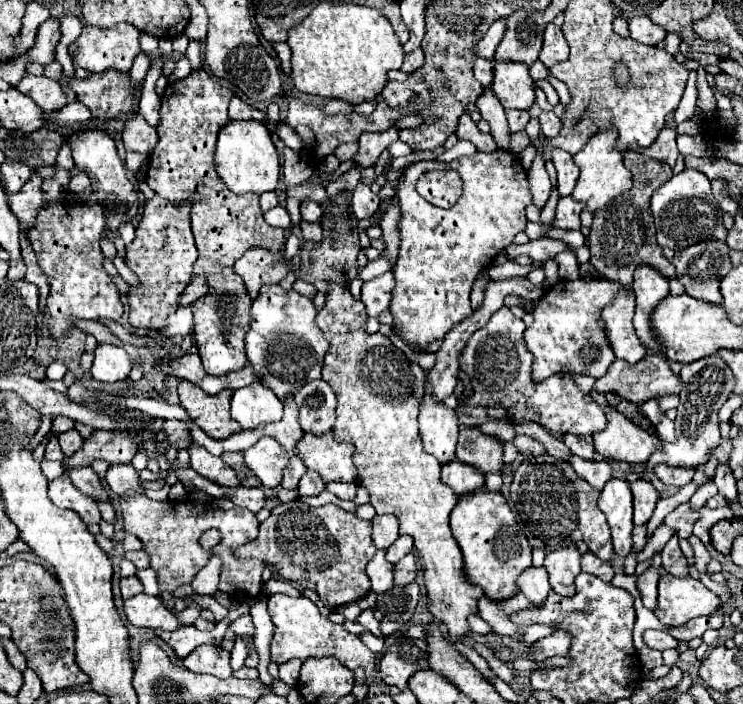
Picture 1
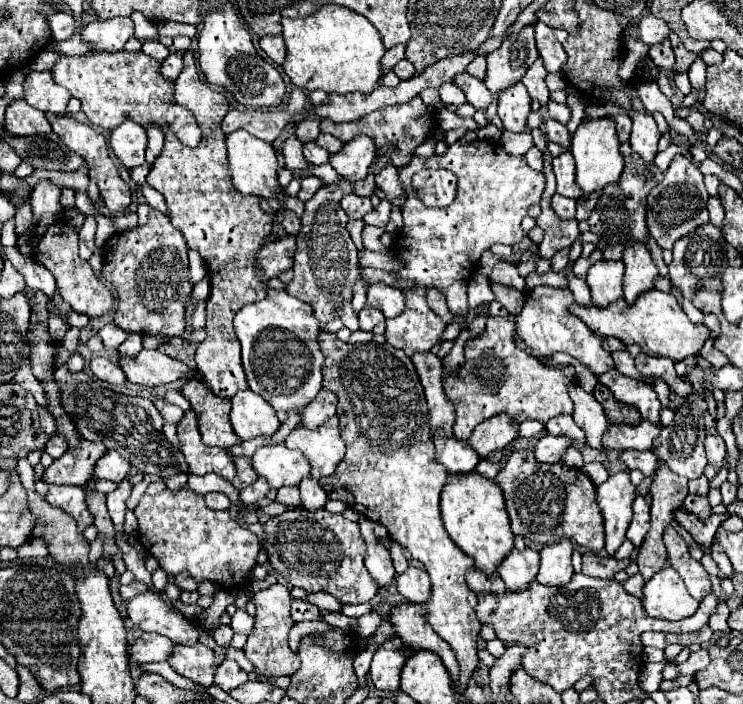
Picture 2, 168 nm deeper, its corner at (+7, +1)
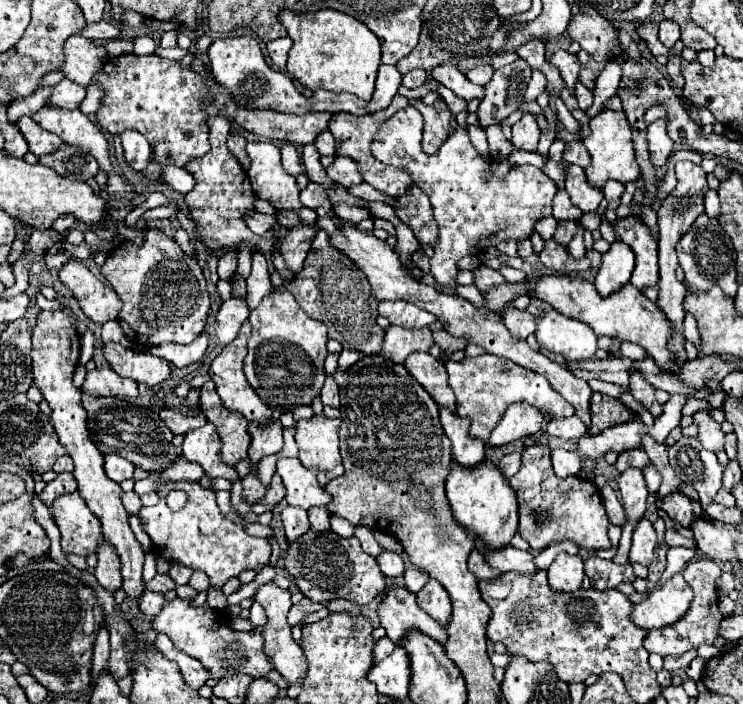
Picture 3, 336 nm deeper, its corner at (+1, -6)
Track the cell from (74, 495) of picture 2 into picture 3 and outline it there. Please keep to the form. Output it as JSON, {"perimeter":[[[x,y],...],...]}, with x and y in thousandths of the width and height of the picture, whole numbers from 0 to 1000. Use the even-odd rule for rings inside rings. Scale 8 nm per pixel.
{"perimeter":[[[106,700],[82,703],[71,714],[71,737],[82,754],[82,774],[87,786],[122,788],[139,768],[136,743],[120,726],[114,709]]]}

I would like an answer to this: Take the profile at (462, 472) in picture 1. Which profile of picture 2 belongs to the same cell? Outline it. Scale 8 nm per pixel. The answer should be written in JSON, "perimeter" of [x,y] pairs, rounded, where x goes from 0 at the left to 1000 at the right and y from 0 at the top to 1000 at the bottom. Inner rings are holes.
{"perimeter":[[[588,619],[583,628],[585,628],[588,656],[594,656],[602,665],[604,676],[631,673],[639,668],[645,648],[626,628],[596,619]]]}

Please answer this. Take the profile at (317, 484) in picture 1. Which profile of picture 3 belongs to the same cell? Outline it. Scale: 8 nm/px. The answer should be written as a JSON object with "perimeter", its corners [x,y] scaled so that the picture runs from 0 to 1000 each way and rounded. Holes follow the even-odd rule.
{"perimeter":[[[419,720],[416,740],[419,740],[419,754],[427,754],[427,757],[443,754],[443,726],[437,720]]]}

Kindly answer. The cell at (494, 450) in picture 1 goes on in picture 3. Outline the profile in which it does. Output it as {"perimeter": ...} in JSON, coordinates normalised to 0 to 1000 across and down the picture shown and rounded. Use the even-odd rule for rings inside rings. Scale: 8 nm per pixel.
{"perimeter":[[[690,572],[677,595],[672,598],[672,604],[666,607],[666,612],[658,621],[658,632],[669,635],[669,632],[680,632],[688,629],[693,624],[717,618],[723,612],[728,612],[731,604],[731,589],[725,589],[725,584],[720,584],[720,578],[715,578],[712,572]]]}

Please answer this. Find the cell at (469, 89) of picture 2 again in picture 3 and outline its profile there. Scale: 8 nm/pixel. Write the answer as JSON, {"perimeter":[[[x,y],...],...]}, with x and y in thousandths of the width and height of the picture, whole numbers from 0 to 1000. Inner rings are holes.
{"perimeter":[[[604,84],[602,89],[596,92],[588,92],[585,98],[580,98],[580,107],[585,107],[585,115],[596,118],[599,124],[604,124],[612,135],[618,135],[620,141],[626,143],[634,143],[634,141],[650,141],[653,135],[653,126],[634,118],[620,101],[618,95],[612,95],[612,89],[618,89],[618,84]]]}

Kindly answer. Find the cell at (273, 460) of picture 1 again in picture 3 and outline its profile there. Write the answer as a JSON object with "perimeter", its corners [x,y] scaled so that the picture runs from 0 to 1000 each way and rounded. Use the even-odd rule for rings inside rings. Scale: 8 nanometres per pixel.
{"perimeter":[[[400,649],[376,652],[373,672],[378,675],[386,692],[384,712],[389,717],[419,723],[419,720],[440,720],[445,714],[445,703],[429,692],[424,675],[416,666],[410,666]]]}

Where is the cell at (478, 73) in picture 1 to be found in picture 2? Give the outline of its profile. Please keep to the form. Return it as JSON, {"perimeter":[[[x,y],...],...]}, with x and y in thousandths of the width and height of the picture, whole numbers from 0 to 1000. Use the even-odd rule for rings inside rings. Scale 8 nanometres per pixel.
{"perimeter":[[[650,77],[642,80],[642,82],[631,91],[631,97],[629,97],[629,102],[631,102],[634,108],[645,111],[645,114],[653,111],[653,99],[655,99],[655,88],[653,88],[653,80],[650,80]]]}

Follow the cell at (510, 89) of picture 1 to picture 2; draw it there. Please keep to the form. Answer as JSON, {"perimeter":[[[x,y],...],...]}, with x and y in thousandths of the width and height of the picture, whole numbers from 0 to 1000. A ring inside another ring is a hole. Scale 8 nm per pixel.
{"perimeter":[[[696,116],[669,134],[672,139],[672,168],[677,170],[680,182],[688,188],[707,188],[709,165],[715,159],[715,139],[712,131],[707,131],[704,116]]]}

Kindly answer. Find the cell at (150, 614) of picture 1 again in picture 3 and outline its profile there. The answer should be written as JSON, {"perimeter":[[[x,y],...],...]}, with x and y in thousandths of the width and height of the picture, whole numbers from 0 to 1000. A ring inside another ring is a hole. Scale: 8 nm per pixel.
{"perimeter":[[[236,848],[230,857],[222,857],[217,871],[206,879],[206,893],[211,899],[227,902],[233,916],[246,928],[268,936],[273,947],[284,956],[287,964],[300,964],[311,959],[311,953],[322,953],[327,959],[338,959],[341,964],[357,962],[367,942],[354,930],[354,905],[351,899],[322,899],[311,893],[308,876],[303,868],[289,868],[281,859],[260,859],[257,851]]]}

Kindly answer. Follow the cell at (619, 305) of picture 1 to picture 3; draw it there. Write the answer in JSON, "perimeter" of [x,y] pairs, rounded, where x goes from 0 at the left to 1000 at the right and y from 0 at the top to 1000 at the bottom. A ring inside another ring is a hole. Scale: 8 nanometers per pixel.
{"perimeter":[[[828,342],[817,359],[812,359],[812,374],[806,379],[801,408],[809,422],[817,422],[828,411],[847,402],[849,388],[855,379],[855,362],[852,357],[836,345]]]}

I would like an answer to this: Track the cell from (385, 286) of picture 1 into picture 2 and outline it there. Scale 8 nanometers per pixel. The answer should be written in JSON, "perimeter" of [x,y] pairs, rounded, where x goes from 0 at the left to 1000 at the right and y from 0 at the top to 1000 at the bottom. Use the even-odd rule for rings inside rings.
{"perimeter":[[[499,403],[494,412],[494,435],[507,438],[518,452],[537,449],[545,438],[545,420],[540,412],[521,403]]]}

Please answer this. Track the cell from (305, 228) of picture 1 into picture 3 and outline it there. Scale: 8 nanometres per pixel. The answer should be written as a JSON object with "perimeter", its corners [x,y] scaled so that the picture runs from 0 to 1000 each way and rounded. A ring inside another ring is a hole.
{"perimeter":[[[373,300],[370,308],[373,308],[373,317],[386,322],[386,325],[392,325],[392,322],[397,322],[402,317],[400,303],[394,303],[394,300]]]}

